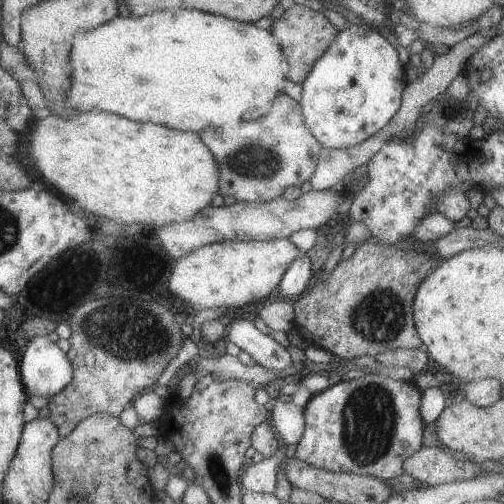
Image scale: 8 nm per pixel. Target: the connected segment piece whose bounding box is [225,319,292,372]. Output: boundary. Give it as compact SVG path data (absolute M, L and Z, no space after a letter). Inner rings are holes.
M238 319L227 326L225 340L233 342L237 348L267 370L285 370L291 366L289 352L281 344L275 342L268 335L261 334L253 323Z

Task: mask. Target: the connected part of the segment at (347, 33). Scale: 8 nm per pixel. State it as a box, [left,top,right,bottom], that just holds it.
[297,24,404,150]

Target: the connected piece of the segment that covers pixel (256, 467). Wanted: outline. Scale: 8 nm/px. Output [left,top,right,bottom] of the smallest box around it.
[240,451,285,493]

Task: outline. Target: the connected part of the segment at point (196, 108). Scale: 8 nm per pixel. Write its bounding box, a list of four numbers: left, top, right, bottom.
[66,9,287,132]

